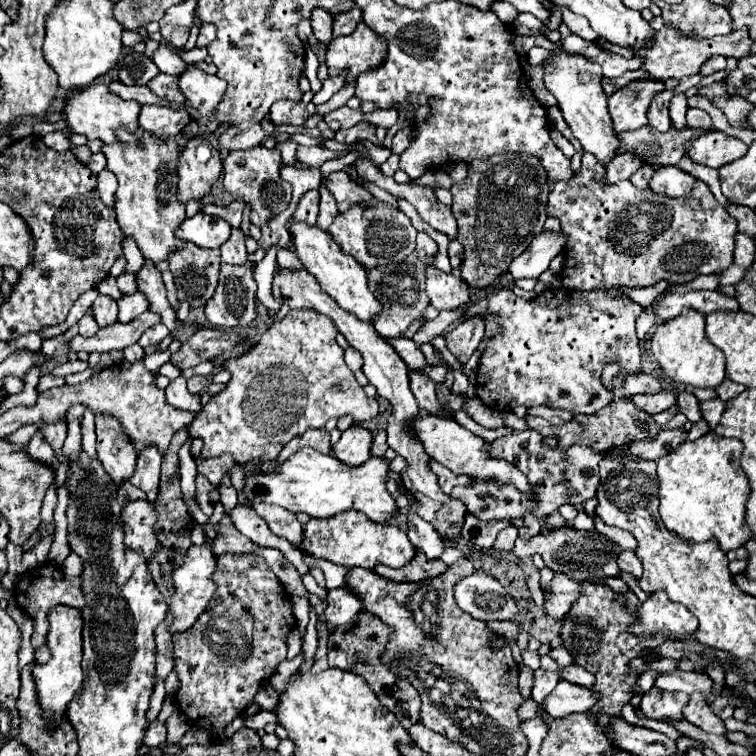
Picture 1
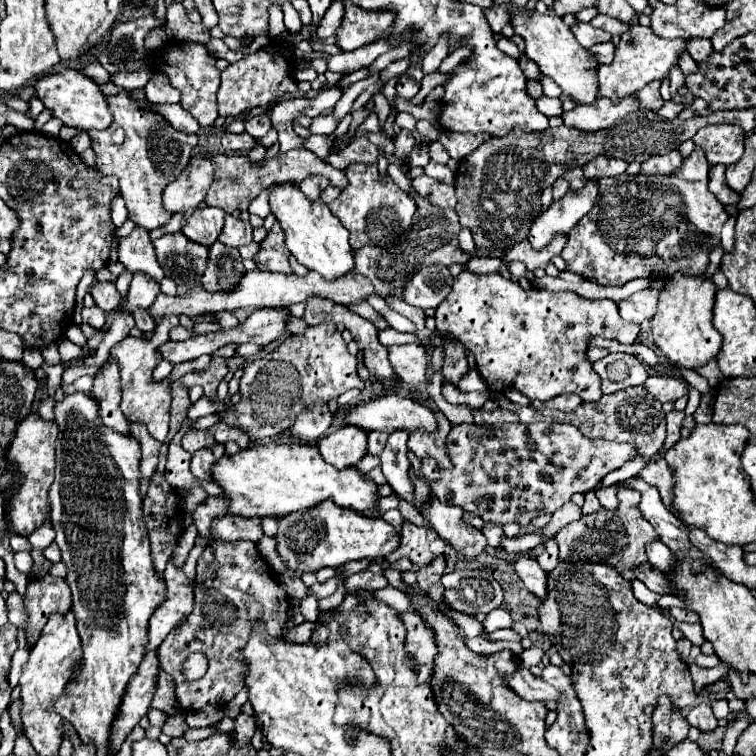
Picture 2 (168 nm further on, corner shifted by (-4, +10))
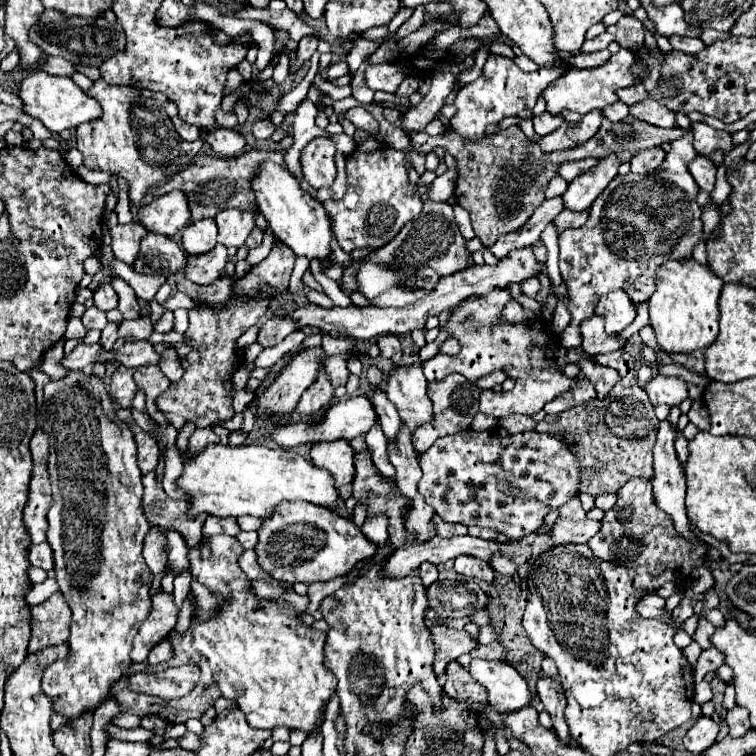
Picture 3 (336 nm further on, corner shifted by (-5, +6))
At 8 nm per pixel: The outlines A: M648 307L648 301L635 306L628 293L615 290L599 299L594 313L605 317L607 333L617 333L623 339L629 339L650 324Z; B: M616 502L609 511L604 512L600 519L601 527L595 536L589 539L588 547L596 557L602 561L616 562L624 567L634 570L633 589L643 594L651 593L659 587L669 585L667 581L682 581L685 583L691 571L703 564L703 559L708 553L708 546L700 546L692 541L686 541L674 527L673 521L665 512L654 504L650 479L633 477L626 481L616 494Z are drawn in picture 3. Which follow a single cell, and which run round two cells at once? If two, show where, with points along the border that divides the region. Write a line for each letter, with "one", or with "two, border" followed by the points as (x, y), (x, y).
A: two, border (637, 306), (634, 318), (617, 333)
B: one

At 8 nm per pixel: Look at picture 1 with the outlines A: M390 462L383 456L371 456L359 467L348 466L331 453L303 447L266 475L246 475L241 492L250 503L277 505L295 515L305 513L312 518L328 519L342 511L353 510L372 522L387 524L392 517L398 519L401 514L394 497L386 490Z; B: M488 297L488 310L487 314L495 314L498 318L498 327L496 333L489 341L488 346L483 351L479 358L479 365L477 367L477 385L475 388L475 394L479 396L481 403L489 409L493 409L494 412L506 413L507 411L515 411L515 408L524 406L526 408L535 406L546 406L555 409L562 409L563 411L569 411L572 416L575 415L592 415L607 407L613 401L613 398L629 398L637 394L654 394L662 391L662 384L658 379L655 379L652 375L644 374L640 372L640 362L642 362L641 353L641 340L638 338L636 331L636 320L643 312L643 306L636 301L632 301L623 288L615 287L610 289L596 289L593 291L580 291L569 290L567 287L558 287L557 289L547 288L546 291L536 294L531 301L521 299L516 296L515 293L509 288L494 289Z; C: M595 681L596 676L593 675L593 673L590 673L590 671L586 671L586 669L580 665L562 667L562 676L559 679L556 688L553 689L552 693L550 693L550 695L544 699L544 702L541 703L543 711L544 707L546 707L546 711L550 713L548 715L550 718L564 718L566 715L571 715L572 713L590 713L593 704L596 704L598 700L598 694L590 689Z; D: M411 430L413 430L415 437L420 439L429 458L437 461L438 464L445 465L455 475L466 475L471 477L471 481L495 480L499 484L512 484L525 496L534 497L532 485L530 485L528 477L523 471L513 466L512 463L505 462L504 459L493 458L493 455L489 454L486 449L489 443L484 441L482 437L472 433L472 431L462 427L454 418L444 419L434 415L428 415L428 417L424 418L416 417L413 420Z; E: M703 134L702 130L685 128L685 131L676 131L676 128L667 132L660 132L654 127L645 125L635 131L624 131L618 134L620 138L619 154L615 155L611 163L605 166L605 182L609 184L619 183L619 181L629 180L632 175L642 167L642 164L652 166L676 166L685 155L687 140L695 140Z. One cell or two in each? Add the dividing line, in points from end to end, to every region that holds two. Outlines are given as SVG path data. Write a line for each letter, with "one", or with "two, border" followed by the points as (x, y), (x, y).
A: one
B: two, border (639, 372), (627, 373), (615, 363), (606, 365), (600, 373), (600, 380), (614, 397)
C: two, border (560, 678), (585, 685), (589, 689)
D: one
E: two, border (619, 153), (625, 150), (633, 150), (643, 163)

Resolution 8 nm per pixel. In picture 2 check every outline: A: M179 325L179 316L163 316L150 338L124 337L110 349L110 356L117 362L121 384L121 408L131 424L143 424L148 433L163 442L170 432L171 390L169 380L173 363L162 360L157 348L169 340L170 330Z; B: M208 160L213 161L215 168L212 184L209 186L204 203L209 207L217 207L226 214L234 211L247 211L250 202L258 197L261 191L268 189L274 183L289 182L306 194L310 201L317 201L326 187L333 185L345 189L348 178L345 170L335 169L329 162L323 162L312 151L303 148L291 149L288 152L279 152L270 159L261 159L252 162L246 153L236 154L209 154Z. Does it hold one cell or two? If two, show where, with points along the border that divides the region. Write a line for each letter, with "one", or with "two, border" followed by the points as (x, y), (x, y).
A: two, border (163, 360), (152, 370), (151, 376), (156, 381), (168, 380)
B: two, border (330, 184), (323, 175), (312, 173), (306, 176), (299, 183), (299, 186)

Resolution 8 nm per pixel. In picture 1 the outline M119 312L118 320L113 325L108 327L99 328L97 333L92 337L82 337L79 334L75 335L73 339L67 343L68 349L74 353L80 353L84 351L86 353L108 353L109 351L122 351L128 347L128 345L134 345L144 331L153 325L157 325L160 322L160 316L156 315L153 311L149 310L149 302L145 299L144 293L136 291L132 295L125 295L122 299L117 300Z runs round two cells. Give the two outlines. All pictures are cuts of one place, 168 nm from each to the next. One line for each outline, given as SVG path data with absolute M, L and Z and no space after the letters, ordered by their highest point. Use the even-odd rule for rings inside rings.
M136 291L132 295L124 294L124 297L117 302L119 307L118 320L122 323L130 323L149 310L149 302L141 291Z
M147 310L143 315L133 319L130 323L116 323L108 327L99 328L92 337L82 337L79 334L67 343L68 349L74 353L84 351L86 353L108 353L109 351L122 351L128 345L134 345L144 331L160 322L160 316Z

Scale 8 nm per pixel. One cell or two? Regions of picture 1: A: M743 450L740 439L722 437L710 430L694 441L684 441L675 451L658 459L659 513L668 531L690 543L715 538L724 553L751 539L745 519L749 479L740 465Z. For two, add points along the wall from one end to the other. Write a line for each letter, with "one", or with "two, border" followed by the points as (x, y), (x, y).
A: one

